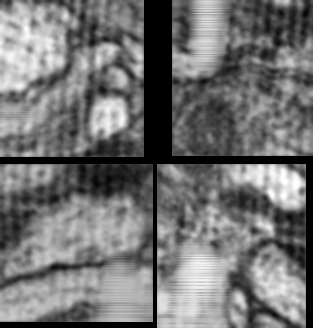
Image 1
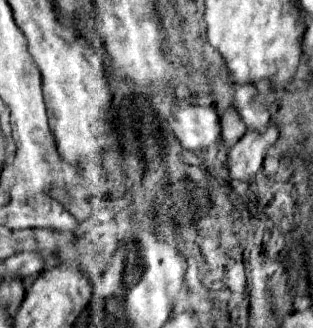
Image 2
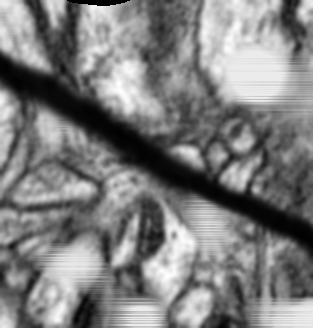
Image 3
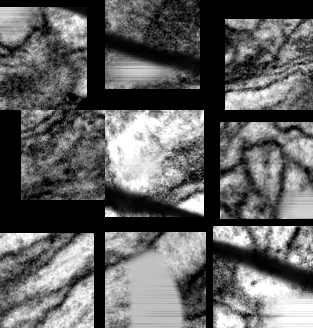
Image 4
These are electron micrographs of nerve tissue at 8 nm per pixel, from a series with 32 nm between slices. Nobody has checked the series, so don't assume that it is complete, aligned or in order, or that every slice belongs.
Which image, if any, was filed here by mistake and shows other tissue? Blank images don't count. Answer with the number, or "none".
none

